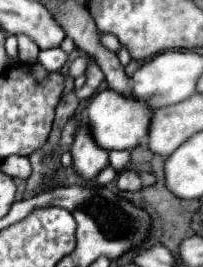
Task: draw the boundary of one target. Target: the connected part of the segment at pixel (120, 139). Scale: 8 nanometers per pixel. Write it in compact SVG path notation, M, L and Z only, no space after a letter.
M113 90L97 92L83 110L83 124L89 128L95 144L107 152L111 150L131 150L147 134L151 120L151 108L137 98L117 96Z

